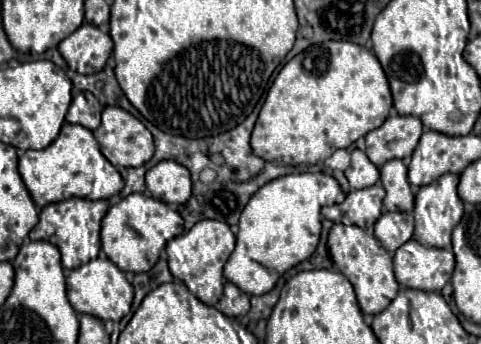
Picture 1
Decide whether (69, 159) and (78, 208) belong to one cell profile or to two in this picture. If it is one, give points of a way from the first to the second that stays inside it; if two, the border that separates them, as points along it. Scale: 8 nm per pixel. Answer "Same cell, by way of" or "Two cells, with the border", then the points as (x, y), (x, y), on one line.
Two cells, with the border (39, 209), (44, 208), (46, 205), (49, 205), (50, 203), (57, 203), (71, 198), (91, 199), (92, 201), (111, 201)

